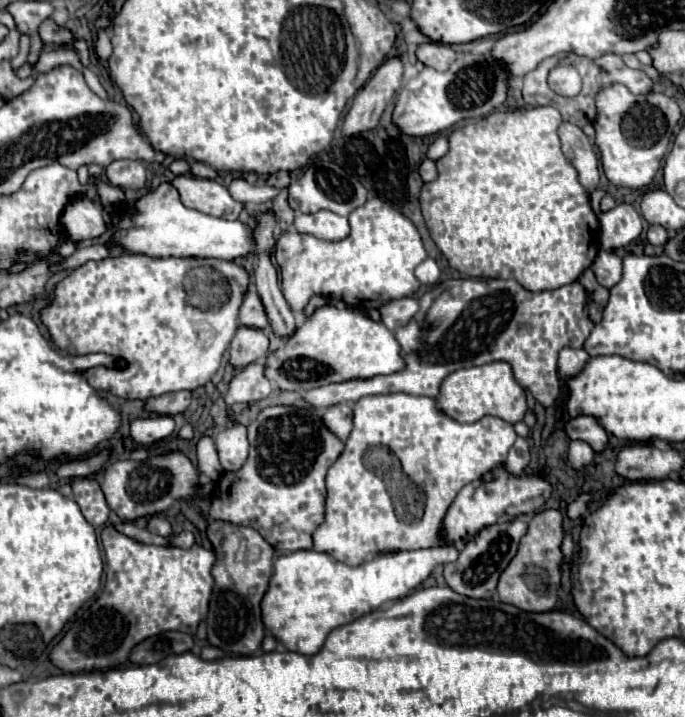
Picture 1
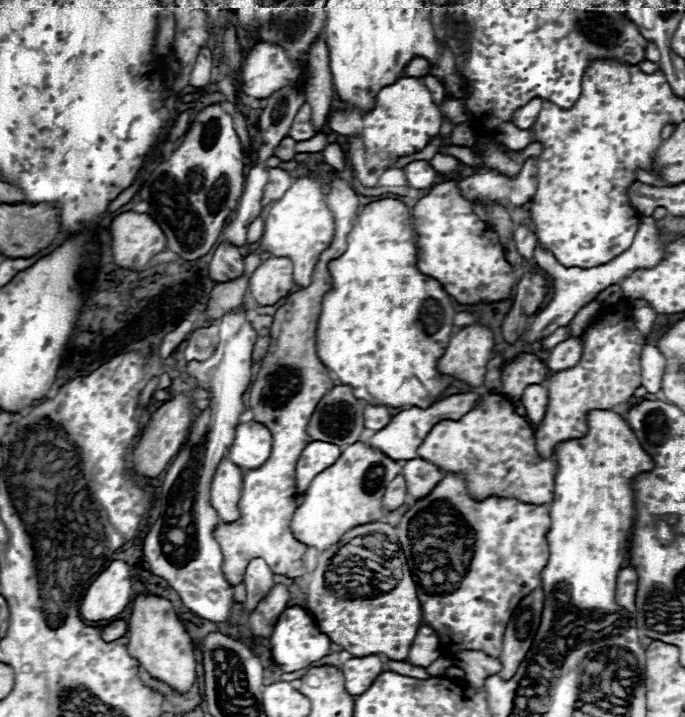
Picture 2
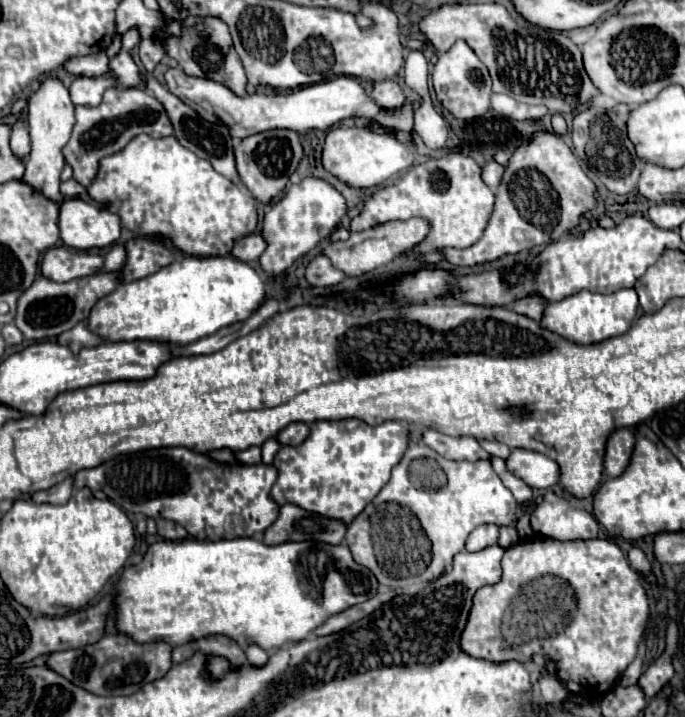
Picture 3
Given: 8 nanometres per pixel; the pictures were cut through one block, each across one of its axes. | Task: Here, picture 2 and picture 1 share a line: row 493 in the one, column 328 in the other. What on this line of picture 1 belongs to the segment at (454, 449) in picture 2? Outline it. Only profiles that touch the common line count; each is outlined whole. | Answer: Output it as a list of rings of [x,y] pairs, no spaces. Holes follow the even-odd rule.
[[[376,394],[376,396],[364,396],[354,404],[354,428],[344,444],[344,452],[340,458],[328,468],[326,474],[326,518],[324,522],[316,528],[312,540],[314,540],[314,550],[316,552],[326,552],[334,556],[336,560],[356,566],[380,552],[388,550],[418,550],[418,548],[430,548],[430,546],[440,546],[446,544],[440,538],[440,526],[442,518],[456,498],[456,494],[462,490],[472,480],[478,480],[484,472],[504,464],[506,454],[510,446],[516,440],[514,426],[504,422],[502,418],[496,416],[484,416],[478,422],[472,424],[462,424],[456,422],[442,412],[436,410],[434,398],[424,398],[424,396],[410,396],[410,394]],[[372,444],[386,444],[398,460],[402,460],[402,470],[406,476],[416,484],[418,492],[426,496],[424,504],[424,514],[416,522],[404,522],[398,518],[396,508],[392,504],[390,494],[386,492],[384,480],[376,478],[362,462],[362,456],[368,446]]]

